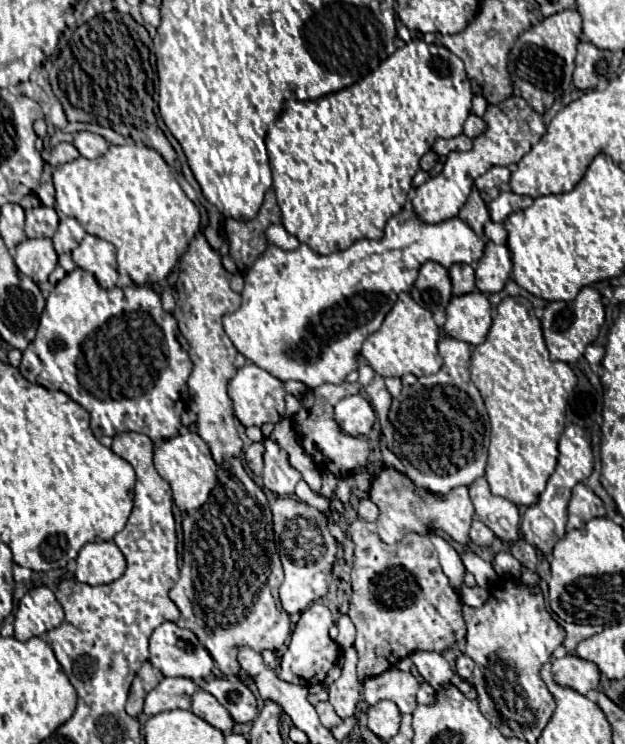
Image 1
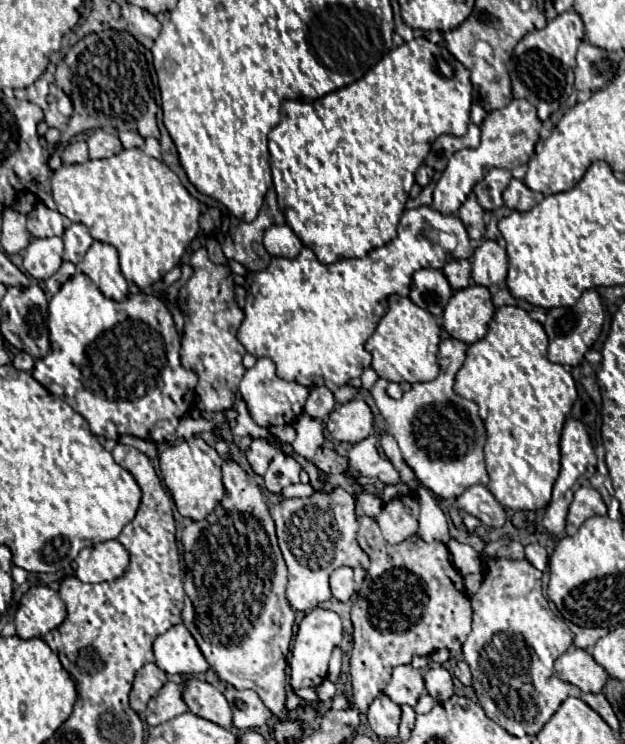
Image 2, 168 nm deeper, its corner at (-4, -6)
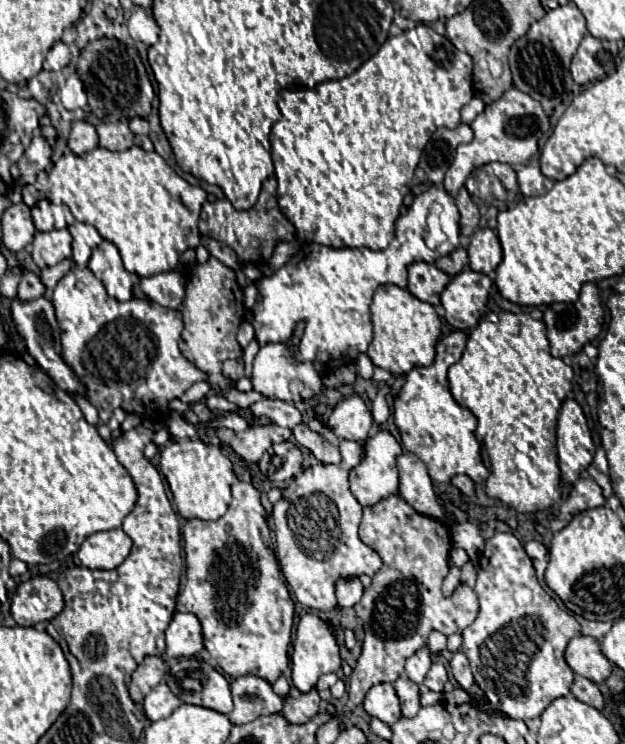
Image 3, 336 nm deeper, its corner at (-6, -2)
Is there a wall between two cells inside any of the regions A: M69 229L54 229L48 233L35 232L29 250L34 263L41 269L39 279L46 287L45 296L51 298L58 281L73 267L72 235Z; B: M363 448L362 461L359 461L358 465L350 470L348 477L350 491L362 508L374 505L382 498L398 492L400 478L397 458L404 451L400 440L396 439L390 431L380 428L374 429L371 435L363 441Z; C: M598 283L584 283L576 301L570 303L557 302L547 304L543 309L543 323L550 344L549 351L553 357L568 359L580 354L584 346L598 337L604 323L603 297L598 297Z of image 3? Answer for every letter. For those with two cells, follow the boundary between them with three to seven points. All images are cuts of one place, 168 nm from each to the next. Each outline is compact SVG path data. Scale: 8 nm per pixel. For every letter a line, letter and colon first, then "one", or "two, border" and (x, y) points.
A: two, border (70, 260), (64, 258), (41, 269)
B: one
C: one

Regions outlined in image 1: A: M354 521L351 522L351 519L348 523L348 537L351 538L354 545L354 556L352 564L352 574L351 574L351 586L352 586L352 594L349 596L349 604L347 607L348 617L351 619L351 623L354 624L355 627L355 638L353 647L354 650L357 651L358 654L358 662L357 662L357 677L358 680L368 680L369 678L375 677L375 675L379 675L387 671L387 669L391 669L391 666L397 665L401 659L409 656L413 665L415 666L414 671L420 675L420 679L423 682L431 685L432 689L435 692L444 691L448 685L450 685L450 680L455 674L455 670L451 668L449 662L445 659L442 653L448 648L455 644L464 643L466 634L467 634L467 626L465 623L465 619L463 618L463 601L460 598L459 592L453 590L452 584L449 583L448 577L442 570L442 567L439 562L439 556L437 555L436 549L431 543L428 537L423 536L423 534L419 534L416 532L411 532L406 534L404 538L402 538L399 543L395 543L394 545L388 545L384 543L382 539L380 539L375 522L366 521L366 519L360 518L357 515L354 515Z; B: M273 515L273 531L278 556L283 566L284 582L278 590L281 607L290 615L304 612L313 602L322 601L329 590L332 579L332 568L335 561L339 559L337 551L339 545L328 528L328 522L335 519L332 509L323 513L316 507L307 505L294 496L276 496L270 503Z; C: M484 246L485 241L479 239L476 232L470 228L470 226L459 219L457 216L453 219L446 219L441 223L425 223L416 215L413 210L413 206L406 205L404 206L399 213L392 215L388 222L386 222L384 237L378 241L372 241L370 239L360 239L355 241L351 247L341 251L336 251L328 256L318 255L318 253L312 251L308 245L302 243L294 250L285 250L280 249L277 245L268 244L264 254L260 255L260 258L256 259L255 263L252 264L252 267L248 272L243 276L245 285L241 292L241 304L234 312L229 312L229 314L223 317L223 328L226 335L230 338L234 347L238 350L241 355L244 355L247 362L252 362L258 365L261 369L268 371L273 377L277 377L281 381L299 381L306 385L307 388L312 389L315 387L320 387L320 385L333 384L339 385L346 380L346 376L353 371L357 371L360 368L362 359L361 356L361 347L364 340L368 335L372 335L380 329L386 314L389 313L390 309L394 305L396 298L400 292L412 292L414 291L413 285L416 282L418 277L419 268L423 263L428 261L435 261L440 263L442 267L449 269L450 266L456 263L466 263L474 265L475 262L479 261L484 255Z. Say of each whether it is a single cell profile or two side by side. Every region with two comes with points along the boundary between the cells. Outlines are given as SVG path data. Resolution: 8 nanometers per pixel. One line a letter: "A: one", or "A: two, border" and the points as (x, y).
A: two, border (441, 653), (432, 650), (415, 650), (408, 655)
B: one
C: one

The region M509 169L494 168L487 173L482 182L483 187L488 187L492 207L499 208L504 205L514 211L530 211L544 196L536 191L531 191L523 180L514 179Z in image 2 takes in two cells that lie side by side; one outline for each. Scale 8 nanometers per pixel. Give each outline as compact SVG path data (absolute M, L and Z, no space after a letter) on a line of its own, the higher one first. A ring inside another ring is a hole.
M494 168L487 173L482 182L483 187L488 187L490 199L492 199L492 207L499 208L503 206L502 193L508 188L510 180L512 180L512 172L509 169Z
M514 178L510 180L508 188L502 193L504 207L520 212L530 211L530 209L536 207L543 199L544 196L541 193L531 191L523 180Z

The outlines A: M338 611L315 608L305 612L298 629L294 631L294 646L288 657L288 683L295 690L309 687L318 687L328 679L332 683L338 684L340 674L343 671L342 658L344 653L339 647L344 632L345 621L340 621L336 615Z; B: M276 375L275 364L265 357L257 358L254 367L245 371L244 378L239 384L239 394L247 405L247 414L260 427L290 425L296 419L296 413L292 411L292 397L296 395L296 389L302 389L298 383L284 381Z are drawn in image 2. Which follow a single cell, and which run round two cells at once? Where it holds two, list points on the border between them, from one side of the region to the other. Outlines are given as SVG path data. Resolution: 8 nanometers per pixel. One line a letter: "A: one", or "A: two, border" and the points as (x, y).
A: two, border (338, 646), (329, 655), (326, 678)
B: one

